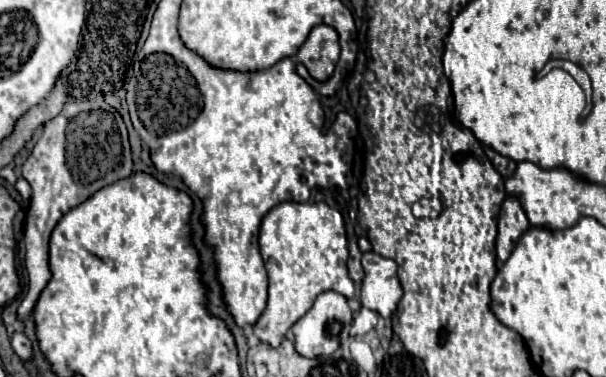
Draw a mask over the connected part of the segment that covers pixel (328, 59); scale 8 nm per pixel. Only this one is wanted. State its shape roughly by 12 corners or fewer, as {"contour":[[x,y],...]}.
{"contour":[[316,26],[296,54],[324,82],[340,56],[338,32]]}

